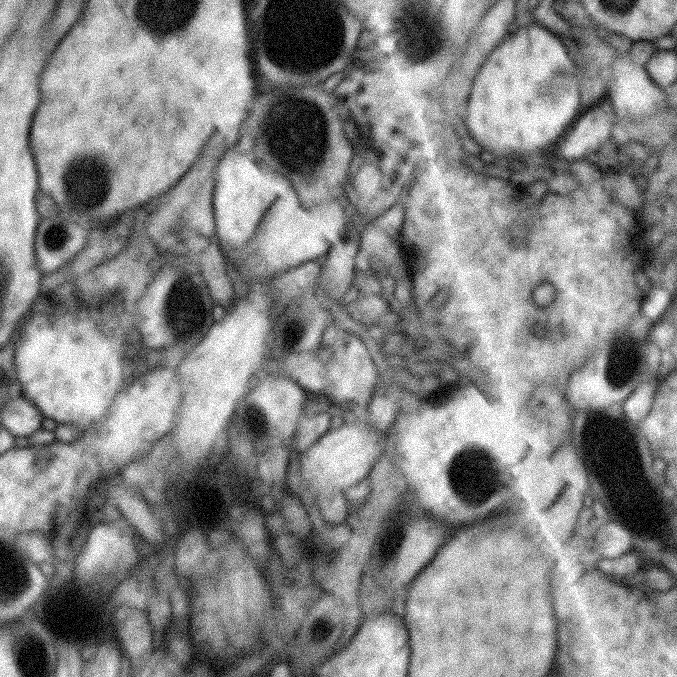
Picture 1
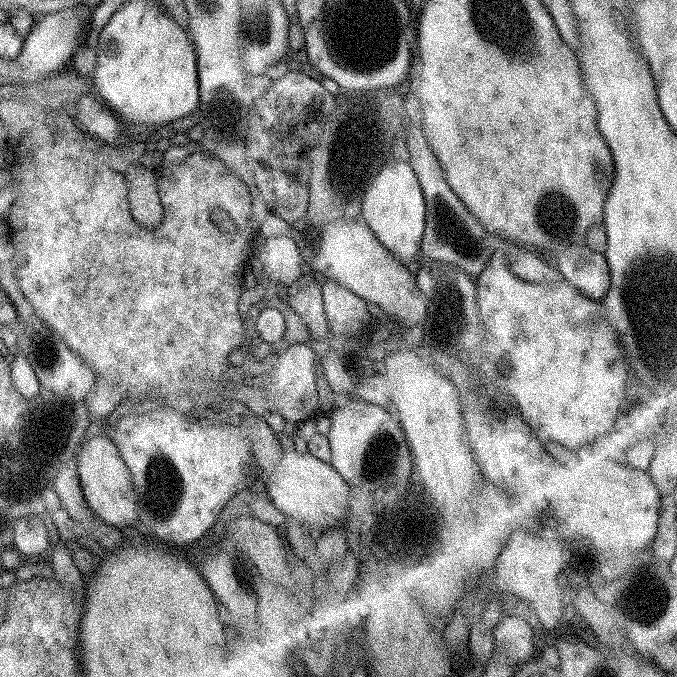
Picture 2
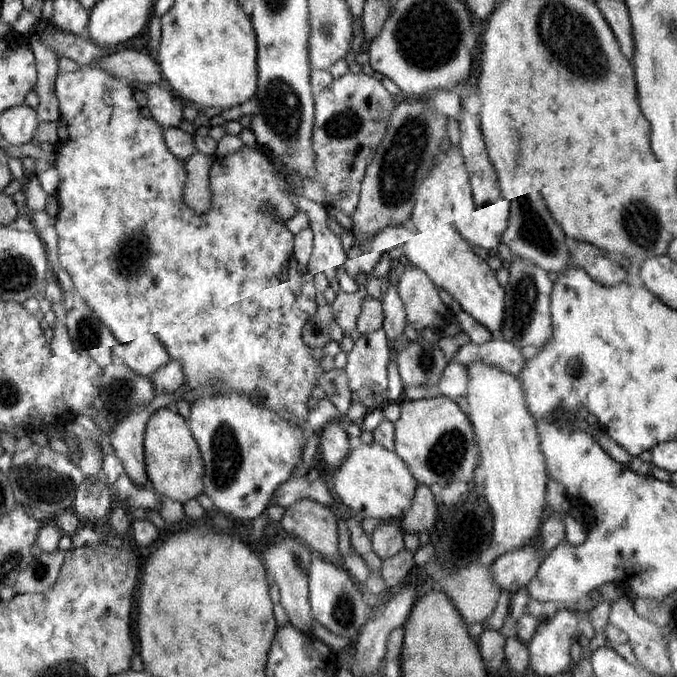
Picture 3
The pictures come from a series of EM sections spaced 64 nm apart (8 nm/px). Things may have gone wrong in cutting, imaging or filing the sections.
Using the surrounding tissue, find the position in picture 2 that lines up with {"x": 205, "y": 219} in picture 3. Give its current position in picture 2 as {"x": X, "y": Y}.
{"x": 158, "y": 233}

